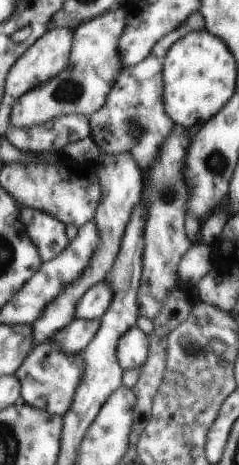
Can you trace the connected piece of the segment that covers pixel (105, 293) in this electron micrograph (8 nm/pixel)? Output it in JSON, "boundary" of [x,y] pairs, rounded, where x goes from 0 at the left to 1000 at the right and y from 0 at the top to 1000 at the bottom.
{"boundary":[[[439,602],[377,617],[318,654],[318,686],[418,688],[464,656],[473,634],[473,624]]]}

